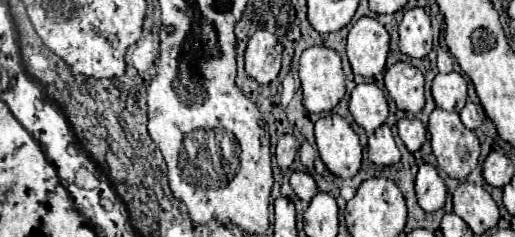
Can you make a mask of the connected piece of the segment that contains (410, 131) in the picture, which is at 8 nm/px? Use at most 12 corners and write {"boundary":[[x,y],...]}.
{"boundary":[[412,115],[398,121],[398,135],[410,153],[426,141],[422,121]]}

